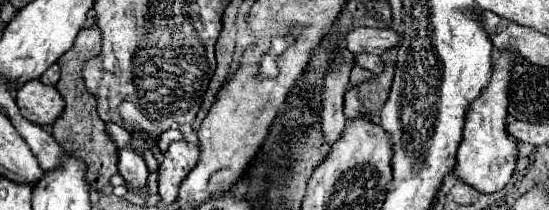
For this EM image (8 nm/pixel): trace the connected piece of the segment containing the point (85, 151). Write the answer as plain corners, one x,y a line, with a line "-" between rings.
93,25
89,29
83,29
77,35
73,47
57,61
61,67
61,79
55,87
65,101
65,109
53,125
53,137
61,145
69,143
69,147
73,147
73,151
77,151
77,155
81,155
81,159
85,159
85,163
89,165
91,187
97,191
107,191
107,189
111,189
111,177
115,173
119,173
119,169
117,169
117,145
109,135
101,137
101,133
107,131
105,121
99,117
97,99
93,95
89,95
89,91
85,87
85,79
83,79
83,65
87,63
87,59
95,57
99,51
101,51
101,31

